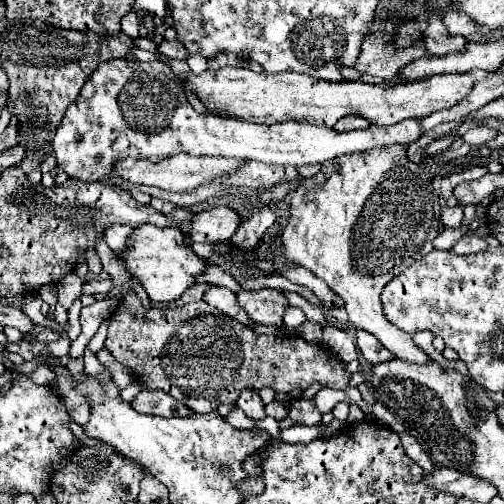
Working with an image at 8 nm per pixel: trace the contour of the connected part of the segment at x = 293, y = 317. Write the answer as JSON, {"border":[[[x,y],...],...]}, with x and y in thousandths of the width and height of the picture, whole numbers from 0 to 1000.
{"border":[[[567,609],[567,621],[563,621],[563,641],[567,641],[567,649],[575,649],[575,653],[583,653],[583,649],[591,649],[595,641],[603,641],[607,637],[607,629],[603,629],[603,621],[599,621],[599,613],[591,613],[591,609]]]}

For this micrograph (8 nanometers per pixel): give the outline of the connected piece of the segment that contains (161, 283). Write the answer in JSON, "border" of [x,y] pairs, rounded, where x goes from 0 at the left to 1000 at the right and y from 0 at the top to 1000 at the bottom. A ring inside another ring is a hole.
{"border":[[[298,442],[282,446],[278,454],[266,454],[254,478],[254,494],[242,502],[242,514],[254,538],[282,558],[294,589],[310,601],[357,593],[369,573],[389,565],[389,550],[409,538],[409,522],[385,502],[381,490],[365,486],[365,466],[357,454],[317,454]]]}

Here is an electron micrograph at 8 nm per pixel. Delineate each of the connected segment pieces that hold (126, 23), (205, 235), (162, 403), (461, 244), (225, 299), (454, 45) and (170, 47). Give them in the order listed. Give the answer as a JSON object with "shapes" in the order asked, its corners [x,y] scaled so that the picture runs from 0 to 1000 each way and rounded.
{"shapes":[[[[270,22],[250,26],[250,34],[242,38],[242,62],[246,62],[254,73],[274,73],[274,69],[278,69],[278,50],[274,50],[274,30],[270,30]]],[[[429,411],[413,419],[397,419],[385,427],[385,442],[377,446],[377,466],[397,482],[440,482],[456,478],[468,454],[480,446],[480,431],[472,419],[456,411]]],[[[278,776],[258,800],[274,819],[317,823],[317,827],[365,827],[381,819],[361,796],[349,796],[325,776]]],[[[929,466],[929,470],[917,470],[917,478],[909,478],[897,498],[909,502],[909,506],[925,506],[925,502],[948,502],[948,498],[960,498],[968,486],[956,470],[948,466]]],[[[421,569],[421,573],[413,573],[409,585],[405,585],[405,597],[417,601],[421,609],[437,613],[440,621],[464,629],[464,633],[476,637],[480,645],[504,645],[504,641],[496,637],[492,621],[472,609],[468,585],[464,585],[456,573],[448,573],[448,569]]],[[[853,34],[853,50],[841,65],[841,89],[857,109],[893,109],[909,105],[925,93],[925,77],[917,69],[893,69],[873,34]]],[[[321,81],[313,89],[313,101],[333,109],[333,113],[341,113],[341,117],[373,117],[373,109],[377,109],[377,105],[369,105],[369,93],[357,81],[341,81],[341,85],[337,81]]]]}

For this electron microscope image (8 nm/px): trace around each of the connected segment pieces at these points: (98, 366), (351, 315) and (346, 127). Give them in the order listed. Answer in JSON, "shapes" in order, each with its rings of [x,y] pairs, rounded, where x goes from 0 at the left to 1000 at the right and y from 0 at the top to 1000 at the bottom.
{"shapes":[[[[175,692],[169,694],[165,712],[167,730],[175,742],[190,748],[202,760],[214,758],[220,752],[218,738],[194,716],[190,704],[175,696]]],[[[774,288],[726,304],[698,304],[655,315],[623,351],[591,359],[587,375],[575,383],[571,435],[556,478],[567,518],[615,534],[627,550],[647,558],[647,565],[671,581],[671,589],[679,589],[690,637],[706,653],[738,661],[790,712],[841,724],[853,716],[849,700],[821,681],[813,661],[798,661],[798,653],[766,637],[754,581],[782,546],[798,542],[798,534],[821,526],[821,518],[833,518],[845,502],[857,498],[857,478],[869,458],[873,395],[857,371],[853,351],[829,327],[806,315],[806,296],[798,288]]],[[[710,228],[679,232],[679,240],[671,240],[663,248],[667,260],[702,260],[702,256],[730,256],[730,252],[734,252],[734,244],[722,232],[710,232]]]]}

